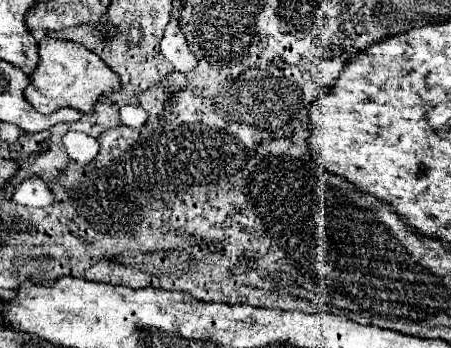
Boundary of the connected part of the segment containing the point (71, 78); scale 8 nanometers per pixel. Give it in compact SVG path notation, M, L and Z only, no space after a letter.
M45 36L39 42L39 68L31 74L31 84L25 92L29 104L43 114L53 114L59 108L75 108L81 114L93 114L97 100L105 92L117 92L121 78L85 46L69 40L55 40Z

